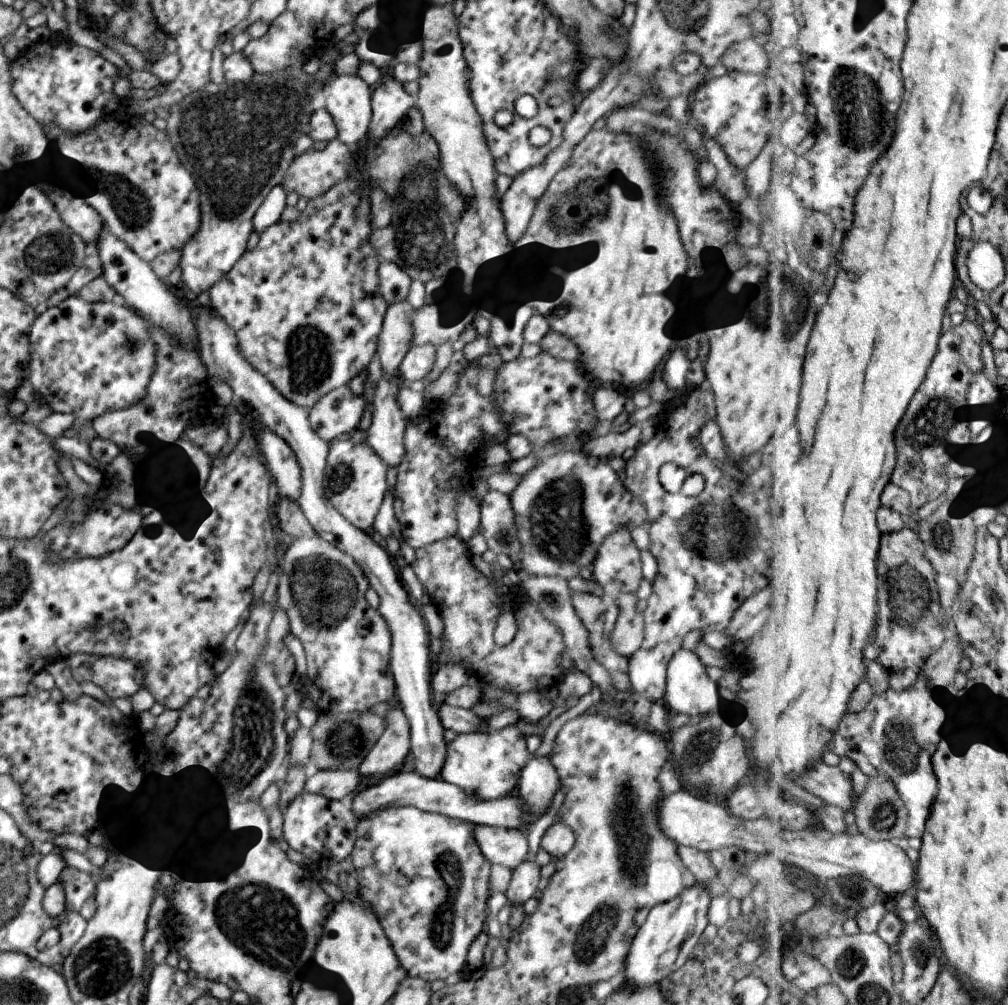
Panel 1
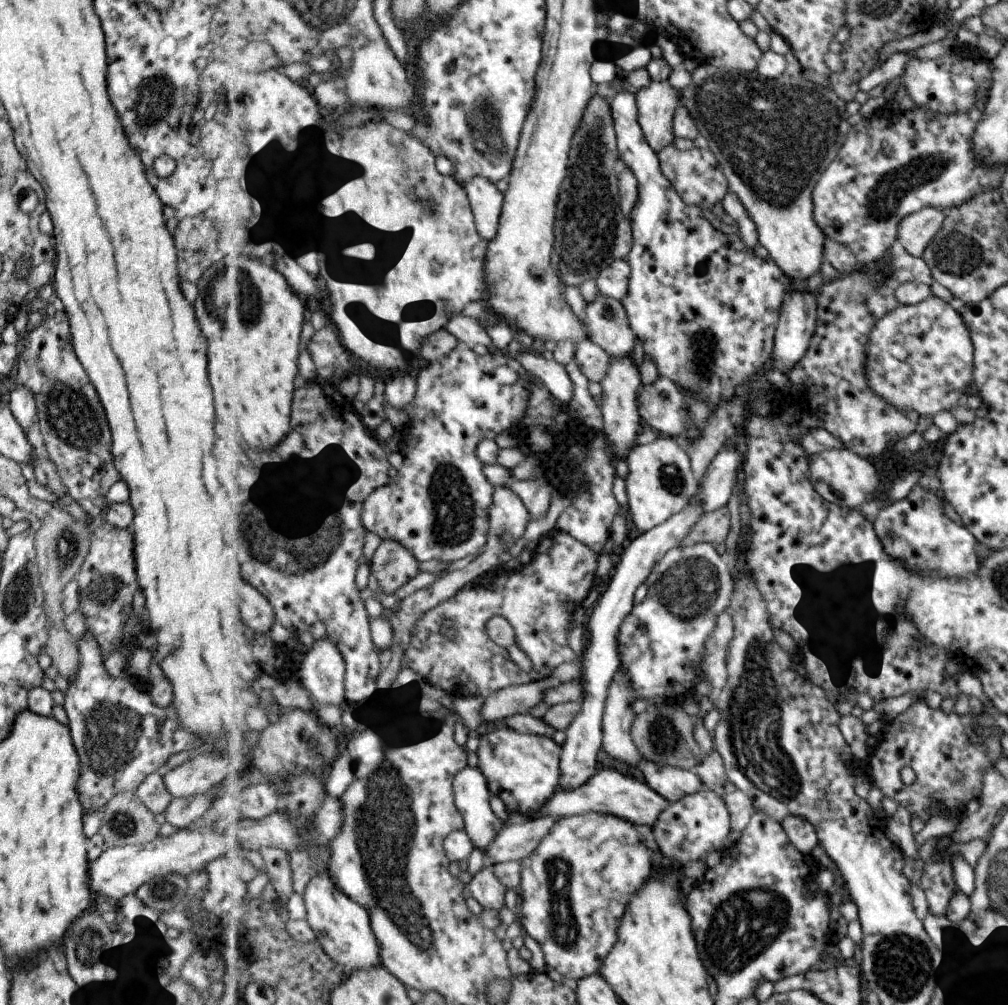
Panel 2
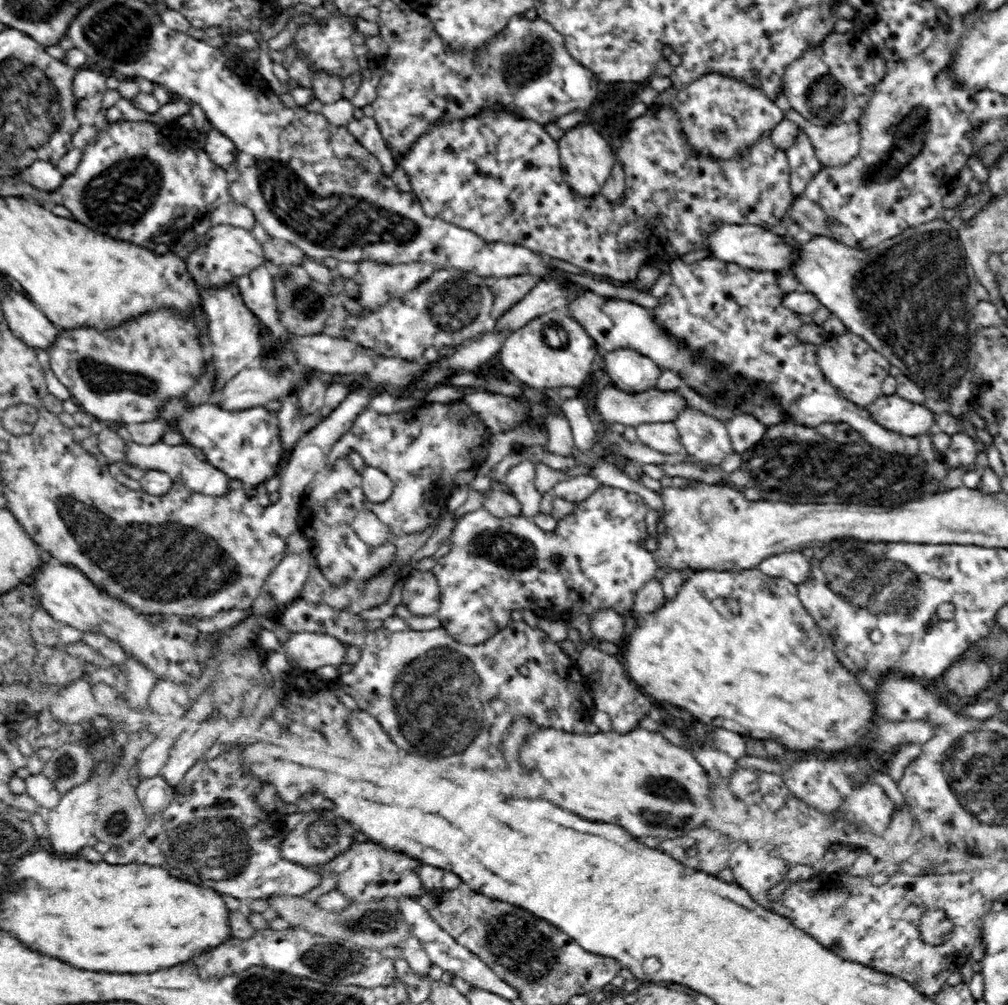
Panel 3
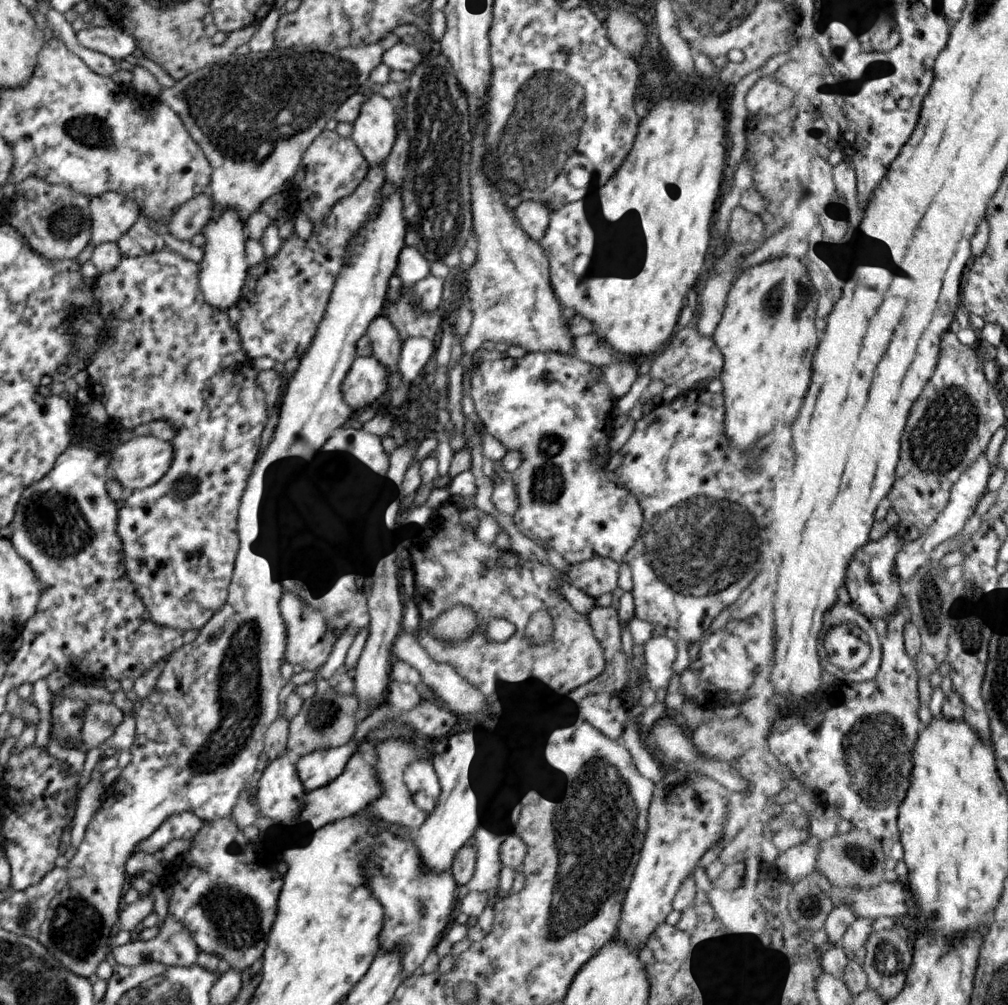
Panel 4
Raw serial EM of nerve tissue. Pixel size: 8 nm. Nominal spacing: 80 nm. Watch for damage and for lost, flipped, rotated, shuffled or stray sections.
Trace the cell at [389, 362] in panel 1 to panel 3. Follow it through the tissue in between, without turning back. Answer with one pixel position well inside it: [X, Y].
[705, 438]

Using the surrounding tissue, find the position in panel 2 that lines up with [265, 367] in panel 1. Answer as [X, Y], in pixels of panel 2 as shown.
[742, 367]

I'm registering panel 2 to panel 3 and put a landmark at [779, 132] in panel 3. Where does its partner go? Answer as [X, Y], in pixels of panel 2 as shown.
[916, 294]

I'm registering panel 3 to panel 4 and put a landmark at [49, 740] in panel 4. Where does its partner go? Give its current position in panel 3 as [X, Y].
[314, 26]

